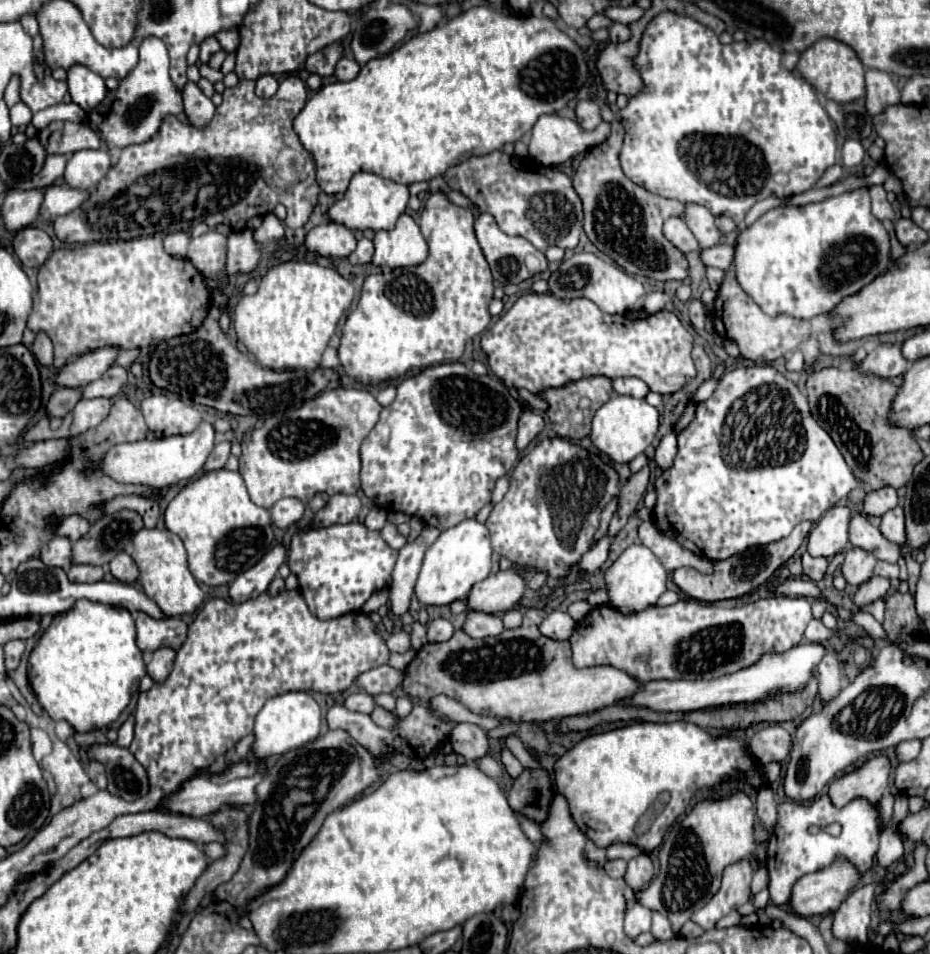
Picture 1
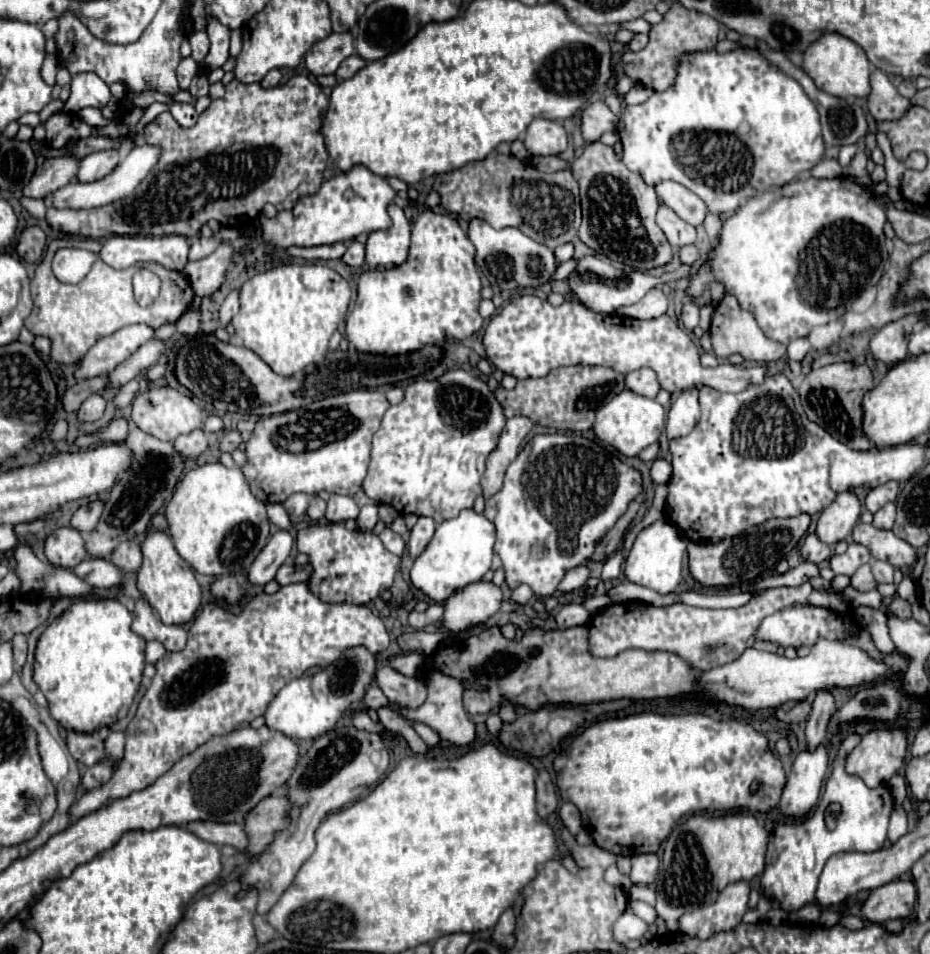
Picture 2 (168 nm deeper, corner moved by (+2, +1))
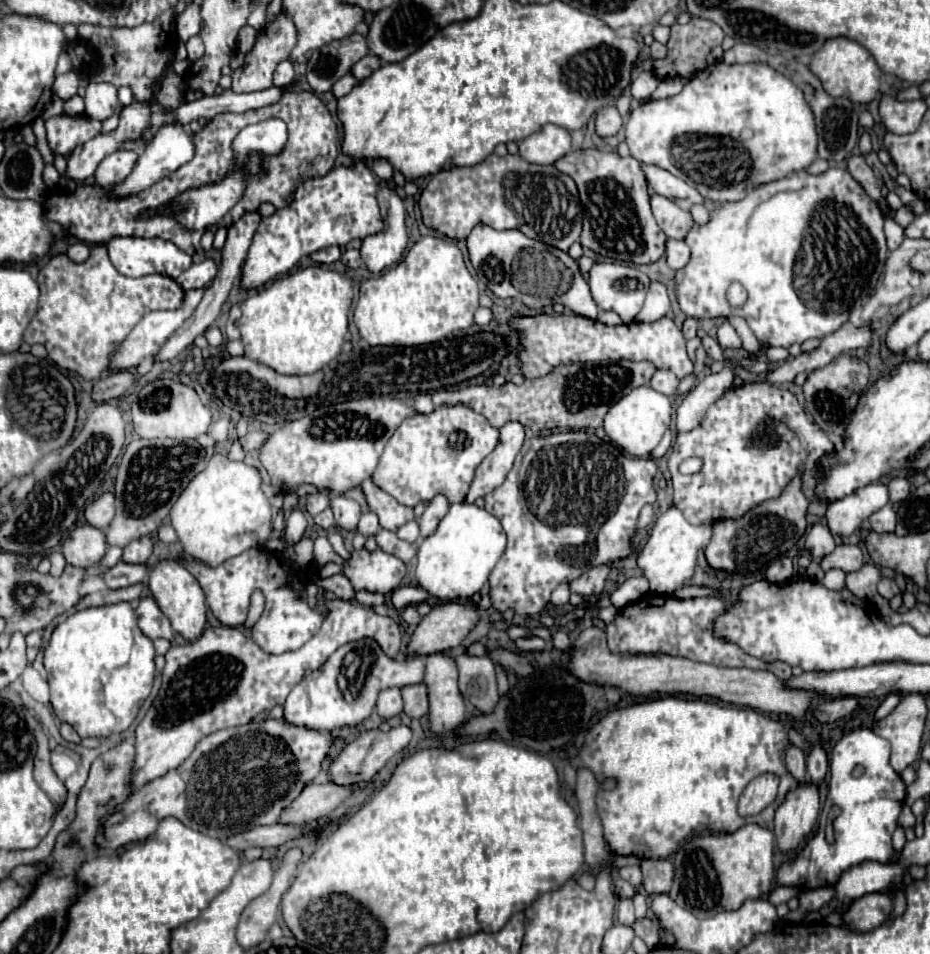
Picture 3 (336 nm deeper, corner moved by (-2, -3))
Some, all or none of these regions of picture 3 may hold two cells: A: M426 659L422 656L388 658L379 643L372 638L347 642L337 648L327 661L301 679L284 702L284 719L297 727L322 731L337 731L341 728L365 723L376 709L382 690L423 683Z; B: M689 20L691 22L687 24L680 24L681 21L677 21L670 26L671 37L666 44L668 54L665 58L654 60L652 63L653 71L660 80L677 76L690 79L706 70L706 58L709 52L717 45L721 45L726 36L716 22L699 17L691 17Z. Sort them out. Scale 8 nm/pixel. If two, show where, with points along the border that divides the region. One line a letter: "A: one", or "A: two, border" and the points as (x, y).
A: one
B: one

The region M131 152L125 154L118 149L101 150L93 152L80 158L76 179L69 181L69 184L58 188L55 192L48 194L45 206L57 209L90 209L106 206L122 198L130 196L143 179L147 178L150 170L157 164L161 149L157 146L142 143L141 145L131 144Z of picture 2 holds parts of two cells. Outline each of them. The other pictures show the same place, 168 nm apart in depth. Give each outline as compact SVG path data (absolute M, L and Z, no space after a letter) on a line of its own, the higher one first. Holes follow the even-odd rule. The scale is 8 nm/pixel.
M135 143L131 144L131 152L125 154L121 161L117 163L117 166L101 178L101 180L95 180L95 182L84 183L78 182L76 180L69 181L69 184L58 188L55 192L48 194L45 201L45 206L49 208L57 209L90 209L101 206L106 206L111 202L116 202L122 198L130 196L131 193L137 188L138 184L142 182L143 179L147 178L150 170L153 166L157 164L161 149L158 149L157 146L150 144L142 143L141 145L136 145Z
M118 149L101 150L80 158L76 181L90 183L107 176L121 161L122 153Z

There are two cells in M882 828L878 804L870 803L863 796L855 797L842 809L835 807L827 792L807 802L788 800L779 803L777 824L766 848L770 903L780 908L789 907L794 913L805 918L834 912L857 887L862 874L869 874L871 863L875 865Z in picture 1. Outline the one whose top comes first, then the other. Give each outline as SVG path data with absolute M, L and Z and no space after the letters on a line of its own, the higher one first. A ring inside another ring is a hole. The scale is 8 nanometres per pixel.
M827 792L807 802L779 803L777 824L766 848L770 903L789 907L792 887L798 879L830 867L838 856L849 859L861 874L869 874L871 863L876 863L882 828L878 804L870 803L863 796L855 797L842 809L835 807Z
M838 856L830 867L825 867L816 873L810 873L798 879L792 887L789 909L797 915L809 918L816 915L826 915L841 906L842 901L849 896L862 879L859 868L849 859Z

